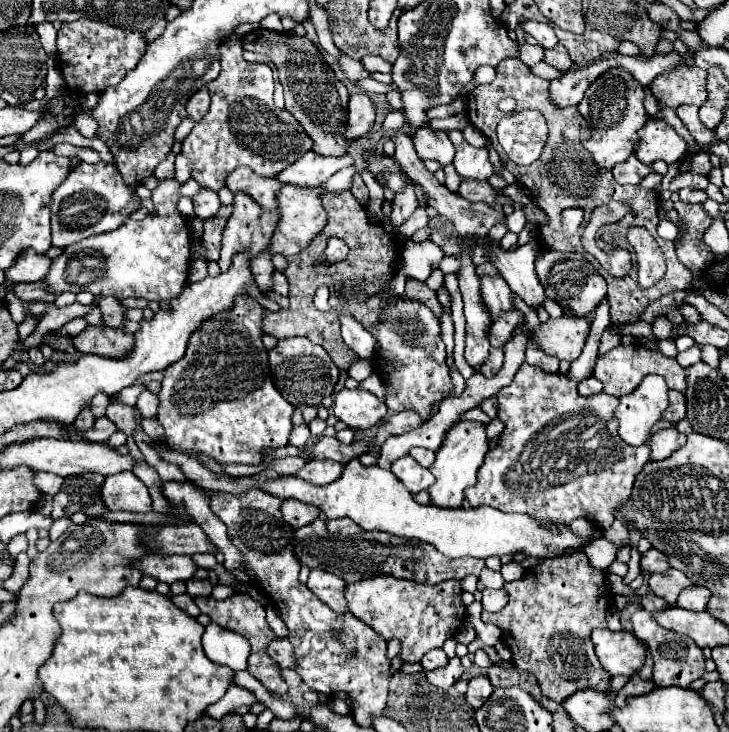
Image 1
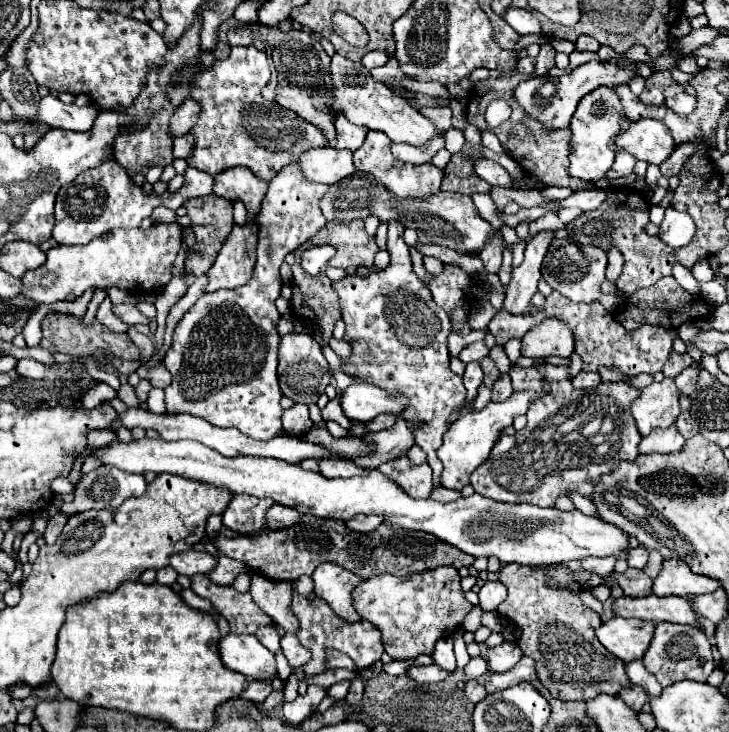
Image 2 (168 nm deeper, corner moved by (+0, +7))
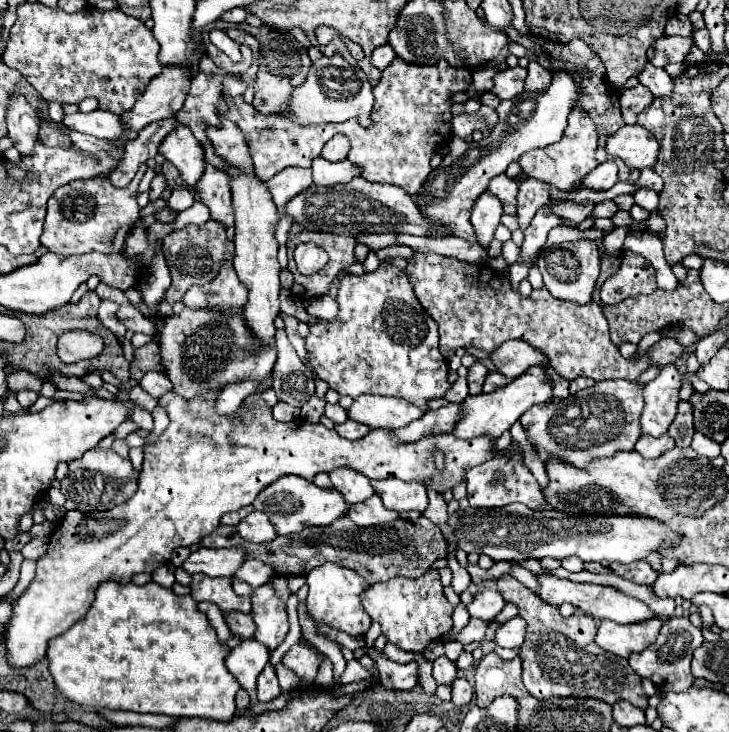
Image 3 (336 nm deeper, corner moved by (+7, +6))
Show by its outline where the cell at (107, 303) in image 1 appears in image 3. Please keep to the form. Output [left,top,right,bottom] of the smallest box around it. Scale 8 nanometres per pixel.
[119,305,157,337]

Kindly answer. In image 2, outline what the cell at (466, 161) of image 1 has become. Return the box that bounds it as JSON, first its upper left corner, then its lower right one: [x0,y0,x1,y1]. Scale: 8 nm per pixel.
[476,158,512,186]

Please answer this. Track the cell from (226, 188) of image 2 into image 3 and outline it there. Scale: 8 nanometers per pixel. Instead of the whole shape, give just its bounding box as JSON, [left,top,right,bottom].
[195,165,233,227]

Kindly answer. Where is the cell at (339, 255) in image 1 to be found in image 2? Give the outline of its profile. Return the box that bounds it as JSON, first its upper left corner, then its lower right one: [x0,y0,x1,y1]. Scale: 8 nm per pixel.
[302,246,336,274]

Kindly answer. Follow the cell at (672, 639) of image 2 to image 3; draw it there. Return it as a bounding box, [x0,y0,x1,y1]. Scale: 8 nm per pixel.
[629,617,703,691]

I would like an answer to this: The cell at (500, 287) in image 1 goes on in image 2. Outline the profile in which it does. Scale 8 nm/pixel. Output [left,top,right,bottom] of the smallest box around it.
[480,236,502,274]

